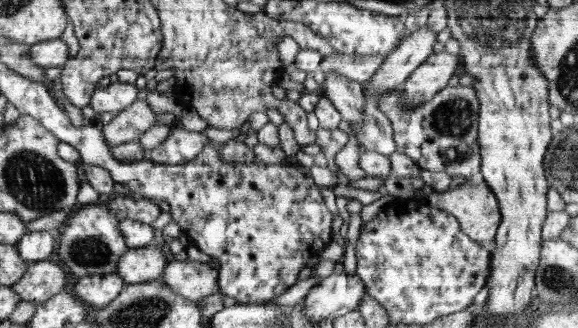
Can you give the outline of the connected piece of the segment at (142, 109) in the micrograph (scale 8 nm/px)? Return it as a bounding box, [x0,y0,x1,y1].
[101,100,155,147]

